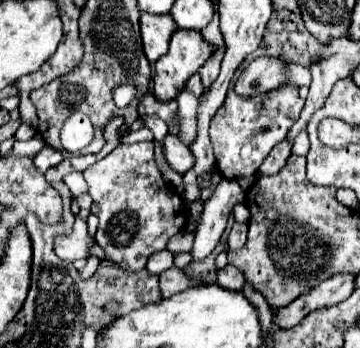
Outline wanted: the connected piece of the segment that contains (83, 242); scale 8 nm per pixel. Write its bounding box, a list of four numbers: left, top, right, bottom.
[54,215,92,261]

